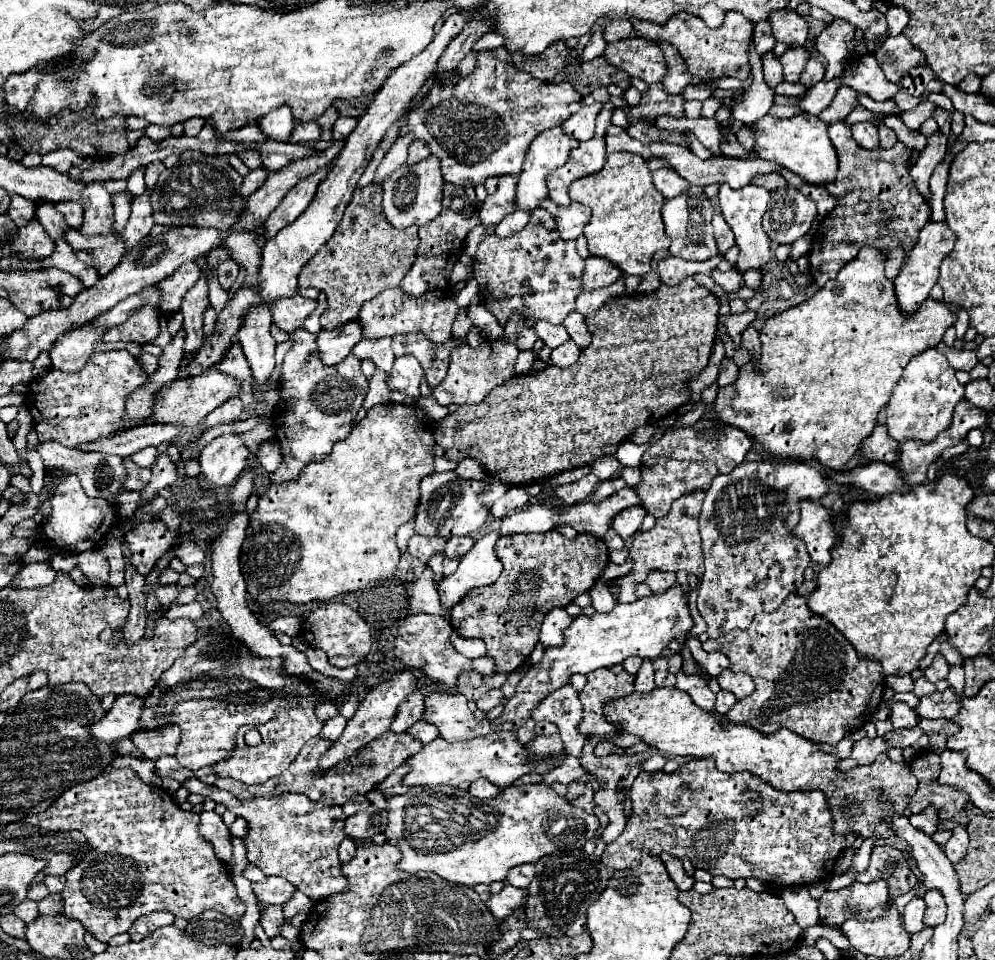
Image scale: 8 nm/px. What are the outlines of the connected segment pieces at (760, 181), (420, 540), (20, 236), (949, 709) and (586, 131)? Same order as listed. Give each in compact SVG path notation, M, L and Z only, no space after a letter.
M765 173L765 175L757 175L755 179L751 179L751 185L759 185L759 187L765 187L767 191L773 191L777 187L787 185L787 181L779 173Z
M413 535L409 539L409 553L417 559L421 559L425 565L429 563L429 559L435 555L435 553L445 553L445 543L447 539L441 539L441 537L421 537L421 535Z
M37 219L21 227L11 243L13 253L19 253L19 259L29 259L29 257L47 257L53 253L53 239L49 239L47 231L41 227Z
M945 689L943 693L935 691L933 695L919 699L915 713L927 719L953 719L959 711L959 705L961 705L961 697L955 695L953 689Z
M593 103L587 107L581 107L575 115L571 115L571 119L567 119L561 129L569 135L573 135L577 141L587 141L593 137L595 133L595 119L601 111L603 103Z

